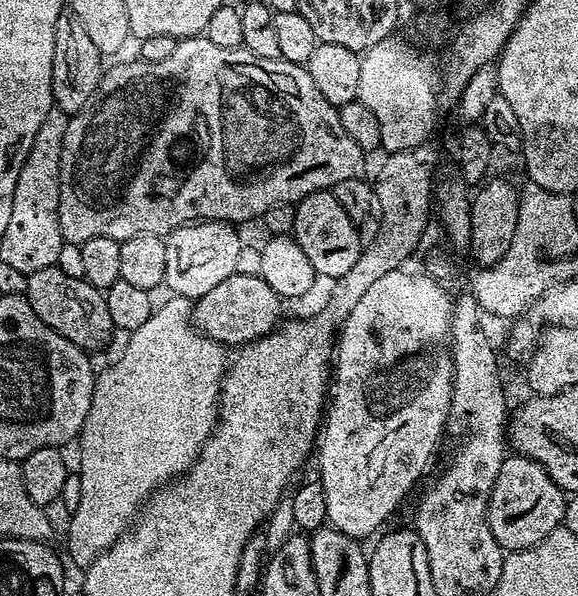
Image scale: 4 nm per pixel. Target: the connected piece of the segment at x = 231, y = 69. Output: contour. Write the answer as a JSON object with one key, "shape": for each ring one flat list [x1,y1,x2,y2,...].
{"shape":[[192,37,189,39,179,40,177,49,173,49,170,57,165,57,165,61,157,61,156,63,145,63,142,61,134,61,135,63,119,63,116,67,108,66,103,72,103,76,99,78,99,87,93,93,90,99,80,111,74,112,67,120,67,128,65,129,65,141,61,145,61,173,59,174,59,224,61,225,61,233,64,240,68,243,84,243,89,241,89,237,113,237,120,241,129,237,137,237,141,233,153,233,154,235,166,236,167,232,183,227,187,223,194,223,205,219,220,219,223,223,232,225,240,225,246,219,258,220,265,213,265,209,269,209,269,205,281,205,282,203,298,203,299,200,305,198,309,193,314,191,326,191,334,188,337,181,349,181,350,179,358,179,364,174,363,159,365,152,357,145,357,141,353,141,353,137,349,137,349,133,345,133,345,129,339,120,339,112,336,107,329,101,325,101,325,97,321,97,321,93,317,93,317,85,313,85,313,77,309,77,306,66,298,63,290,63,284,59,262,59,261,57,253,57,253,53,249,53,243,46,234,47,233,49,221,49,221,45,213,45,213,41,209,41,205,37]]}

